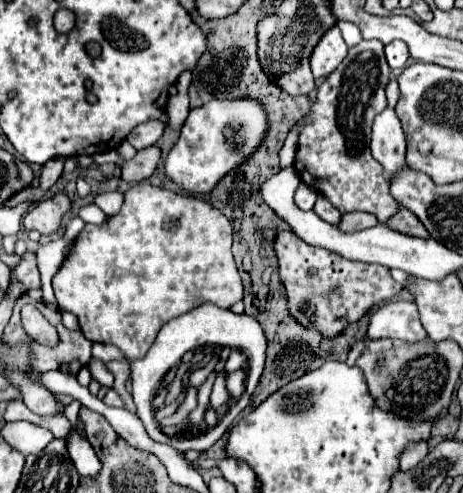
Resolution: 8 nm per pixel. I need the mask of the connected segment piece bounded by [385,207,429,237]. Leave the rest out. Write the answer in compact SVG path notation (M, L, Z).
M399 207L399 211L393 217L389 217L385 225L391 227L391 229L395 229L395 231L399 231L399 233L411 235L411 237L429 237L427 229L421 225L421 221L417 219L417 215L411 213L405 207Z

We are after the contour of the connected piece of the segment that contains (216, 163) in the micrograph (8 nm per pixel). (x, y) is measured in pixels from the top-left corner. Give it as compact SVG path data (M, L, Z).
M249 97L241 99L211 99L209 103L191 109L185 125L181 127L179 141L165 157L165 175L169 181L187 193L209 193L219 181L251 159L263 145L269 131L269 119L259 101Z

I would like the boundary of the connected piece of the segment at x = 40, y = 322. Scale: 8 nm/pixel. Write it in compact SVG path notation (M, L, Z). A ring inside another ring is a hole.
M23 305L21 309L21 325L25 333L39 345L45 347L57 347L59 345L59 335L57 329L41 315L41 311L33 305Z

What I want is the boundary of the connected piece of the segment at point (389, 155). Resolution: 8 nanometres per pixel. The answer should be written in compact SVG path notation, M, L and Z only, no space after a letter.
M385 109L375 117L373 135L371 135L371 153L375 161L379 161L385 169L385 175L393 179L399 171L407 169L405 161L405 133L401 129L401 121L397 119L393 109Z

